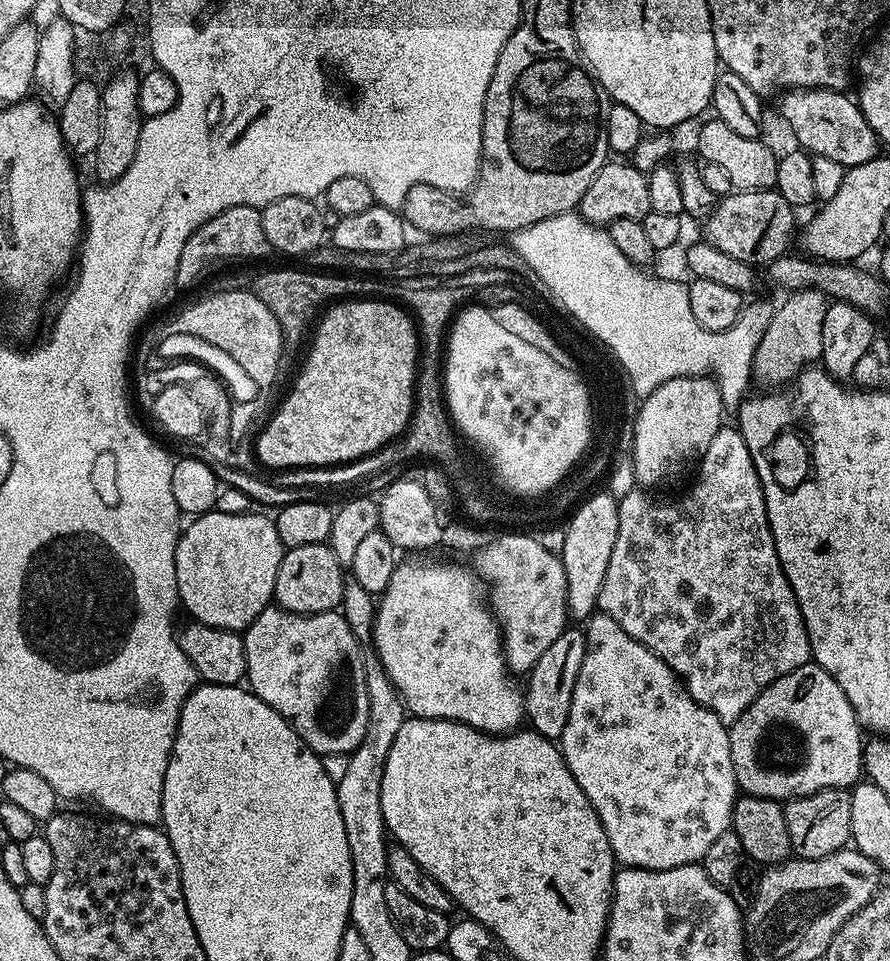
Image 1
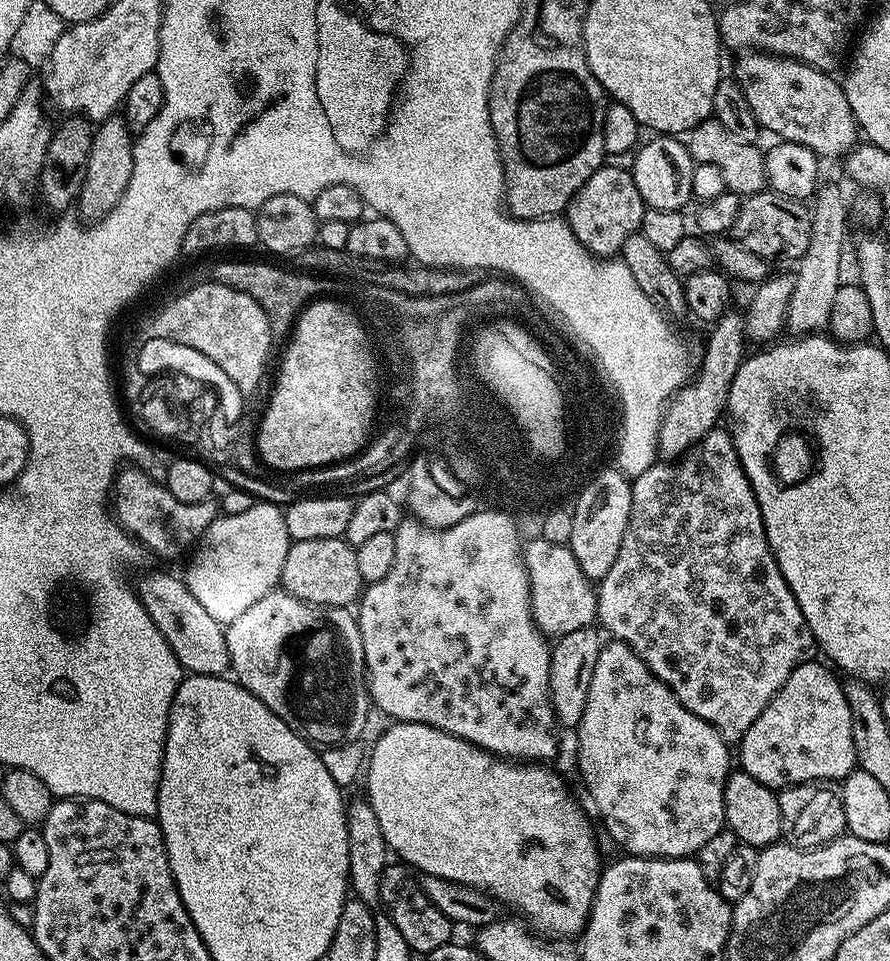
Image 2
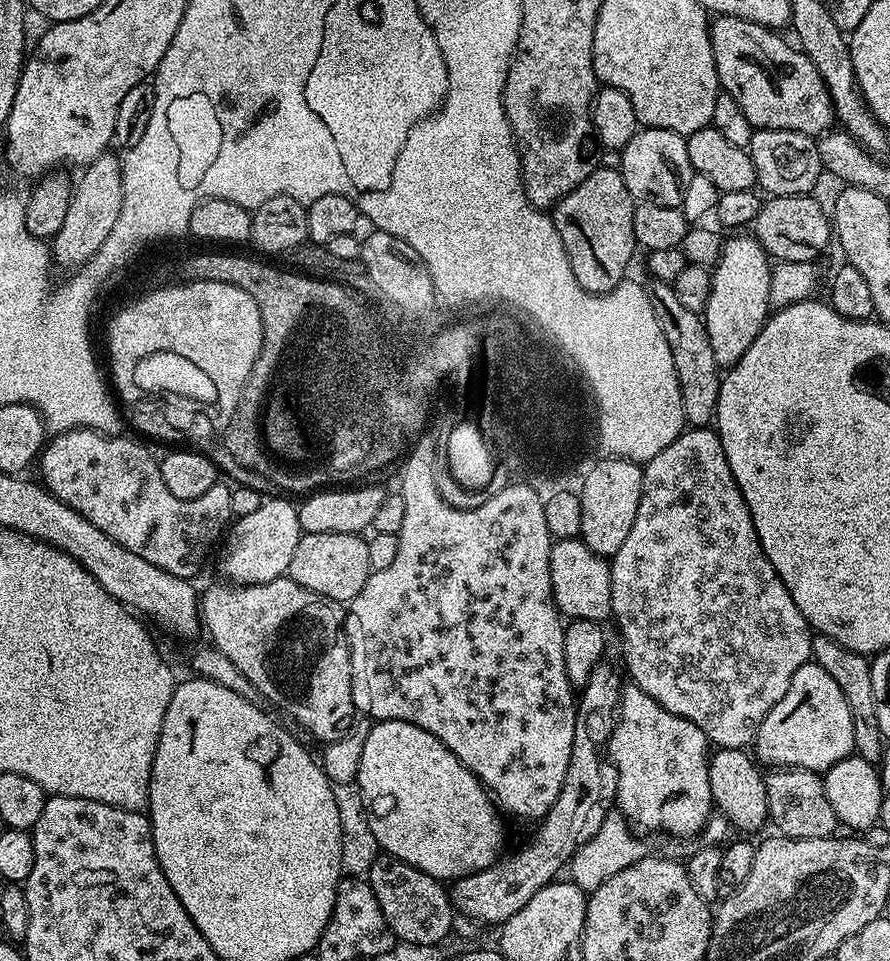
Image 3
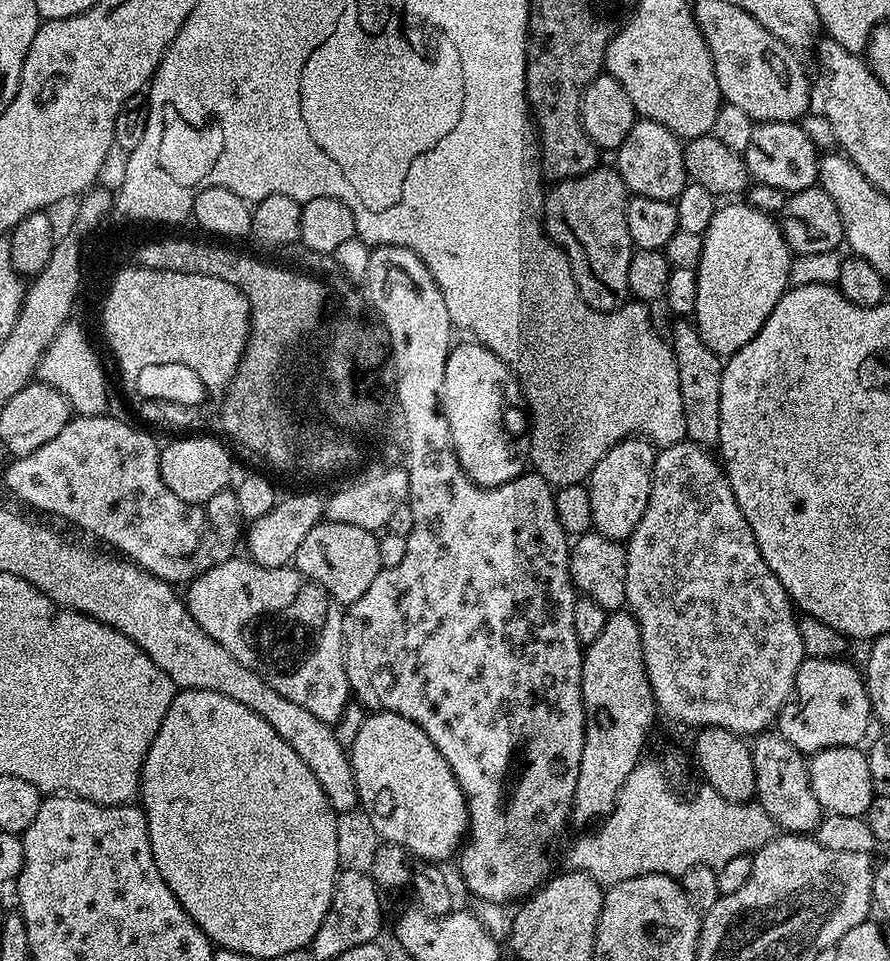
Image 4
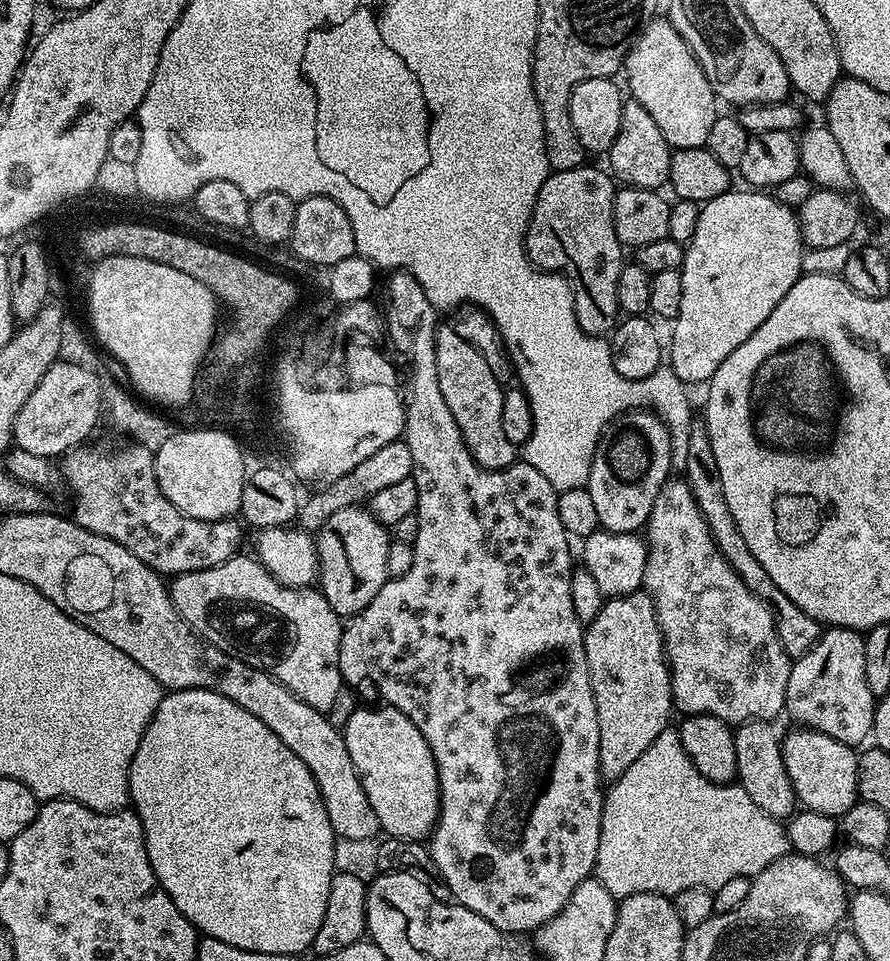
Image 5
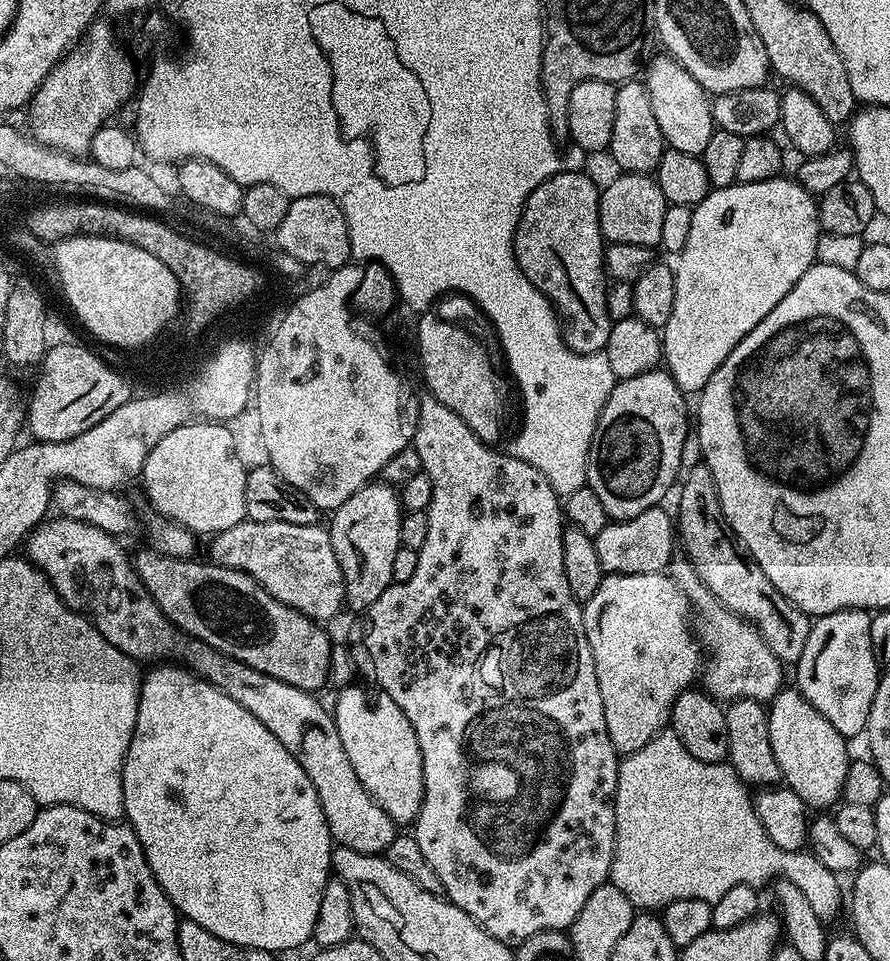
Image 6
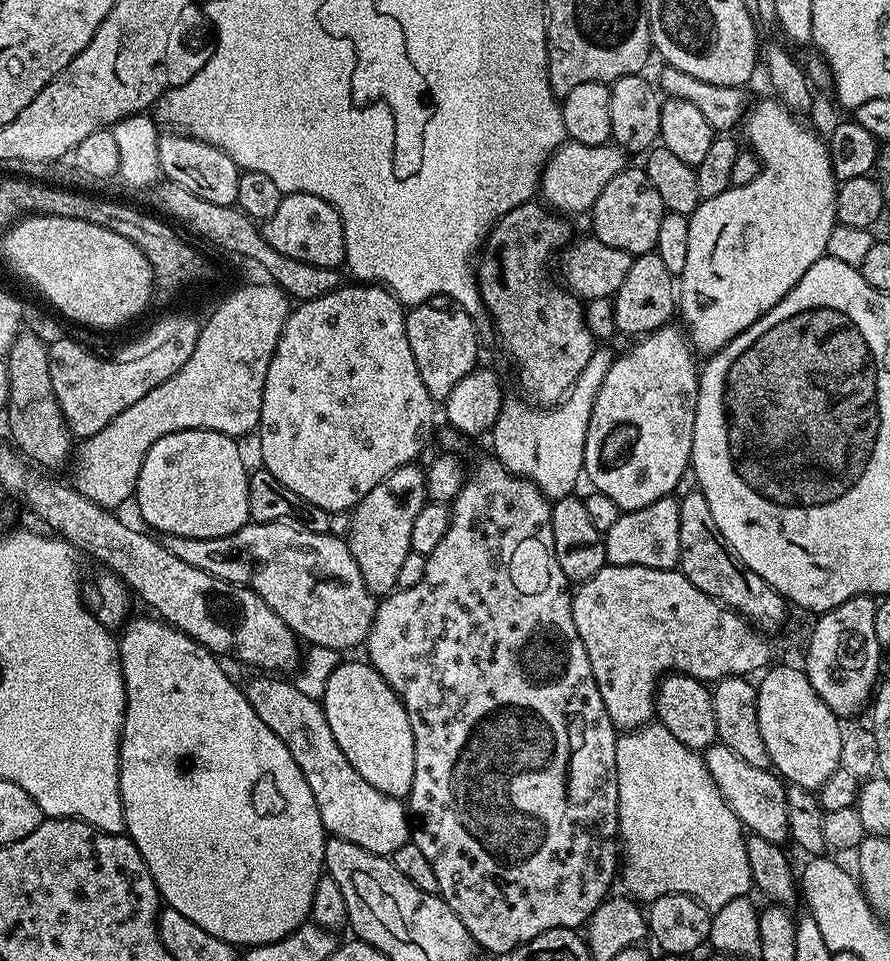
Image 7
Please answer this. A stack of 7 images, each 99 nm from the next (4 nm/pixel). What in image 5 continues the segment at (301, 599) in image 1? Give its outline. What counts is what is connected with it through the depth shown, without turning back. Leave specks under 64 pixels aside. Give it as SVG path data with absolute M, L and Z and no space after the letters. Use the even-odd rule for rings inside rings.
M355 506L340 509L326 518L314 539L319 560L319 591L323 592L326 602L330 602L336 616L357 616L374 602L374 594L378 594L390 578L386 570L389 529L378 523L367 507Z

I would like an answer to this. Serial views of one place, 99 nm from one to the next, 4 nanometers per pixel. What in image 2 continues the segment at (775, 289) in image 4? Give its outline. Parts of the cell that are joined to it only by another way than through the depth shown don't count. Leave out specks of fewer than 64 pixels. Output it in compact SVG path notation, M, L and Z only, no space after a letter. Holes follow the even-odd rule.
M735 310L725 312L721 320L711 325L712 333L708 336L708 345L704 348L704 361L700 364L700 373L674 397L673 410L665 411L664 421L660 423L658 434L658 452L664 458L679 458L688 449L702 440L703 436L721 423L728 406L730 382L734 382L734 374L738 374L738 366L746 358L744 344L744 316Z

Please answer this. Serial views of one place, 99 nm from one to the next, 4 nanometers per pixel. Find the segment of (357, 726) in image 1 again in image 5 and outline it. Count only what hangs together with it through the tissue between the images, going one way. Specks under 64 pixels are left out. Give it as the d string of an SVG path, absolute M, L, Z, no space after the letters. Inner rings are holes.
M237 554L213 568L194 570L171 581L172 601L182 618L204 640L209 640L226 654L237 656L243 664L270 674L306 706L328 714L342 687L338 650L342 631L341 617L334 614L323 592L315 587L292 587L264 568L255 555Z

